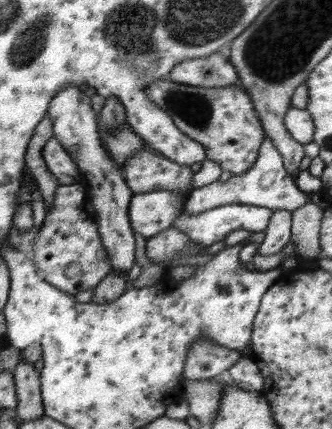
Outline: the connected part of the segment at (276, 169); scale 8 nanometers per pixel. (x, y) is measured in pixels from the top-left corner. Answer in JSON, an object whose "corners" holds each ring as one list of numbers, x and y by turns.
{"corners":[[266,135,254,165,246,173,238,175,238,177,231,177,226,182,219,182,217,180,212,182,212,184,208,184,208,186,196,188,192,194,189,194,185,204,188,215,211,212,218,206,225,206,225,204,230,203,262,206,263,208,270,208,273,212,282,209,292,213,294,210,312,202,308,193,300,191,295,186,292,177,284,169,282,156,275,150,272,144,272,139]]}

